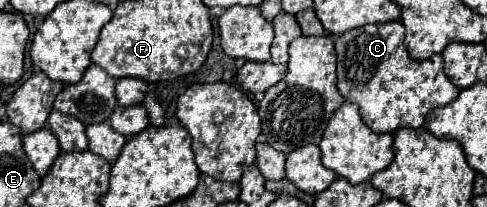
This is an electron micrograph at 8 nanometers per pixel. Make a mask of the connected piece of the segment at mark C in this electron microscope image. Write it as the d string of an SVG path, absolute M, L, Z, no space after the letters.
M402 22L366 24L344 32L336 38L336 54L340 94L360 106L362 120L378 134L398 128L420 128L428 112L450 104L460 94L446 78L440 54L428 60L410 58L404 44Z

